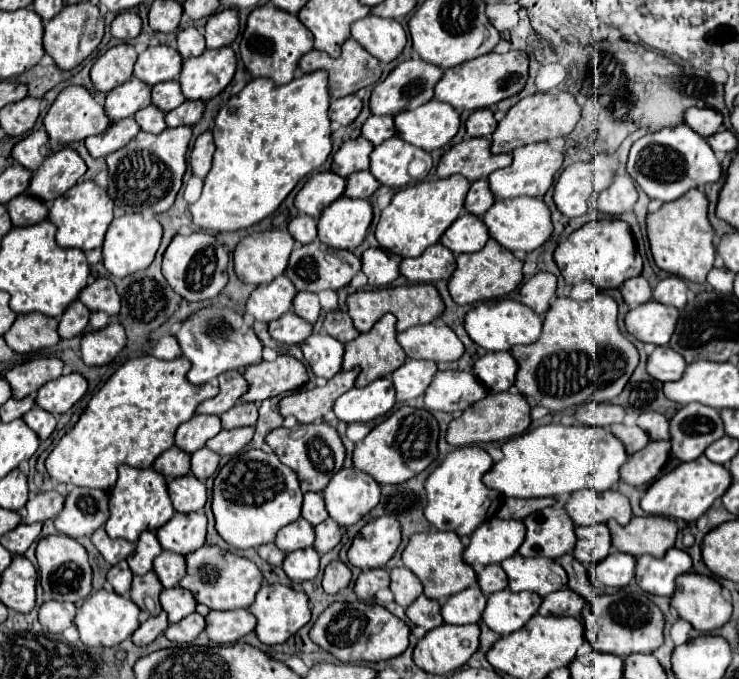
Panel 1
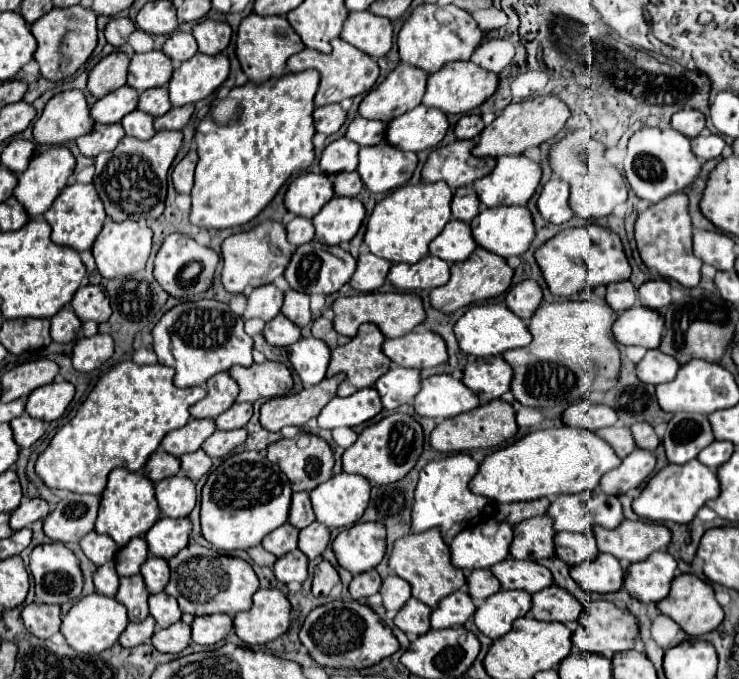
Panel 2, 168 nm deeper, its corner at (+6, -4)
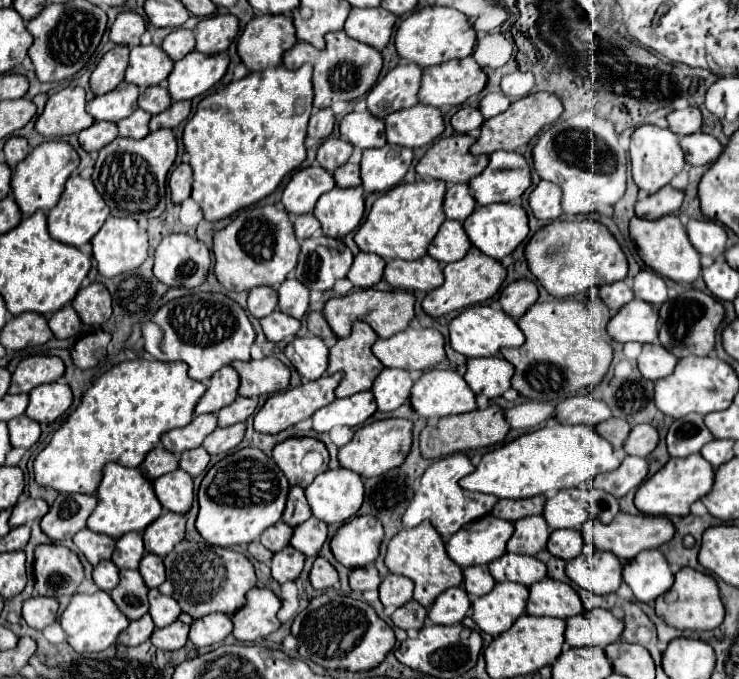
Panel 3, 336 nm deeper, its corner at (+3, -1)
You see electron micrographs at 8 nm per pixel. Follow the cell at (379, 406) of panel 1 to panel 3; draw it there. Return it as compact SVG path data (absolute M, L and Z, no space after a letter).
M359 392L349 398L337 398L333 404L327 404L325 408L319 408L311 420L313 420L313 430L315 432L329 432L335 426L359 426L363 424L373 412L377 410L373 394Z

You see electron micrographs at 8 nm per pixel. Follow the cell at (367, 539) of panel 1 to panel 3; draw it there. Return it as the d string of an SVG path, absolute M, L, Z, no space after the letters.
M355 516L331 538L331 552L345 568L363 568L379 556L381 540L383 526L375 516Z

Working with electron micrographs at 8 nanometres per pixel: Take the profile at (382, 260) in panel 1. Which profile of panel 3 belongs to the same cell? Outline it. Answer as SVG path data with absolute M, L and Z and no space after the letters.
M359 252L351 264L351 270L347 272L347 278L355 288L371 288L375 286L383 276L385 260L377 254Z

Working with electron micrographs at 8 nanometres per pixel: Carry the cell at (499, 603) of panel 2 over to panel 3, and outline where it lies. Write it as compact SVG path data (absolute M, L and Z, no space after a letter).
M495 584L489 594L473 600L471 618L483 632L499 636L501 632L509 630L521 614L525 614L527 598L529 590L523 584Z

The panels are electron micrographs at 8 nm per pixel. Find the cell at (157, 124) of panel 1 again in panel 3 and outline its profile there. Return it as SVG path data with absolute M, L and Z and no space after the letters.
M137 108L131 116L123 118L121 122L117 122L117 128L119 128L119 136L123 138L135 138L135 140L141 140L149 134L149 118L151 114L147 114L145 110Z

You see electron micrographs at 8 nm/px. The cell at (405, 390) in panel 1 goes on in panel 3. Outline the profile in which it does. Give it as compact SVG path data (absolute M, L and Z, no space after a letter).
M385 368L373 382L371 392L377 400L377 408L381 412L393 412L397 410L407 398L409 390L413 386L413 380L407 370L391 370Z

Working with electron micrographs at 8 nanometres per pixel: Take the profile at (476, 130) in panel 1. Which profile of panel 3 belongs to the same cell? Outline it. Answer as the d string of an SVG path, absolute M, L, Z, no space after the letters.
M469 106L459 108L459 110L453 114L453 118L451 118L451 126L453 126L455 132L459 132L459 134L473 132L473 130L481 128L481 124L483 124L481 112L479 112L477 108L469 108Z

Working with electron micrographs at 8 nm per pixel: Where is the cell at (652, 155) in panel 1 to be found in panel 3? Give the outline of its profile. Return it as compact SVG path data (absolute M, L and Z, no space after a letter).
M653 124L639 126L631 134L629 154L631 154L631 166L633 166L633 180L647 194L655 194L659 188L669 184L671 178L677 176L685 166L685 158L683 158L683 150L679 146L679 138L671 130L659 128Z

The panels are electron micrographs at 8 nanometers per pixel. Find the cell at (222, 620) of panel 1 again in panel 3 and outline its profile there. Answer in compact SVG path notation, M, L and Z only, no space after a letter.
M207 614L205 618L193 620L189 640L197 648L203 648L203 646L223 642L223 638L231 634L231 630L233 630L233 622L227 614Z

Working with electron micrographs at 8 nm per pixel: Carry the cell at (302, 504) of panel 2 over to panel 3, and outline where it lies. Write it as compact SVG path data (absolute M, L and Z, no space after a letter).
M293 486L287 494L287 506L285 506L285 512L283 512L281 520L285 524L289 524L291 528L295 528L295 526L303 524L307 518L311 518L311 508L307 504L305 492L303 492L303 488Z

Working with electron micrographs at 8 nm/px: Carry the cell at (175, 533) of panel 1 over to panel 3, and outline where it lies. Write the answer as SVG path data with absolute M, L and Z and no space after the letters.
M165 512L155 522L151 522L151 526L145 528L143 532L145 550L163 558L175 548L177 542L181 542L183 536L185 536L185 516Z

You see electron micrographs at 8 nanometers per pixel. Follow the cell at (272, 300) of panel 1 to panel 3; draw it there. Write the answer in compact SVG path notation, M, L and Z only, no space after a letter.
M257 286L249 292L247 298L247 310L255 318L269 316L277 308L277 290L271 286Z

